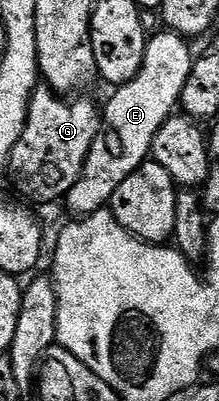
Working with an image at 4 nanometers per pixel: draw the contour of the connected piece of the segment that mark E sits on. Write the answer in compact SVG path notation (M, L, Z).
M161 30L150 35L139 74L135 74L131 82L120 85L105 108L103 104L103 119L95 142L91 142L91 150L75 186L71 186L69 193L63 197L63 204L74 212L74 217L84 218L92 212L102 211L117 187L150 159L155 134L159 132L159 126L178 111L183 86L193 69L195 52L189 49L189 44L190 41L178 32Z

